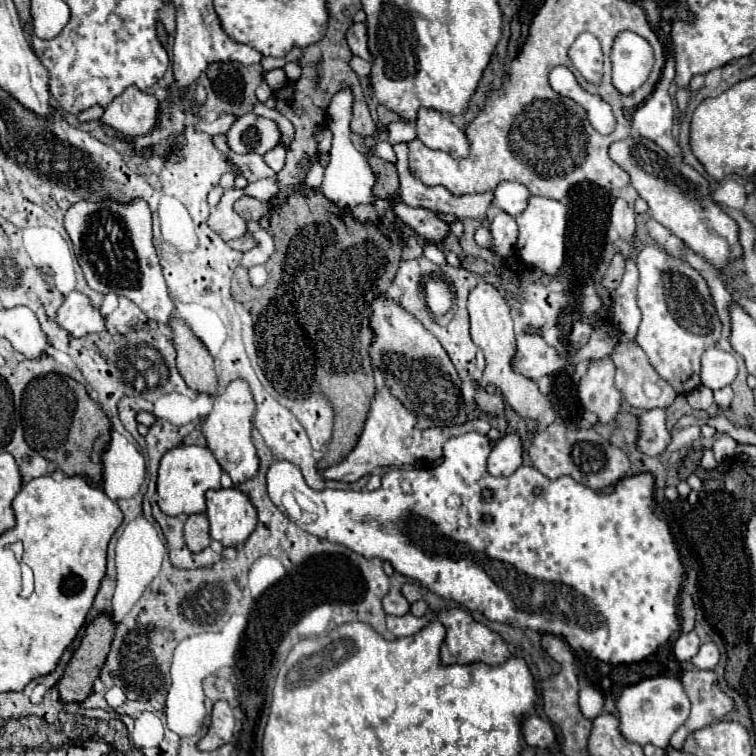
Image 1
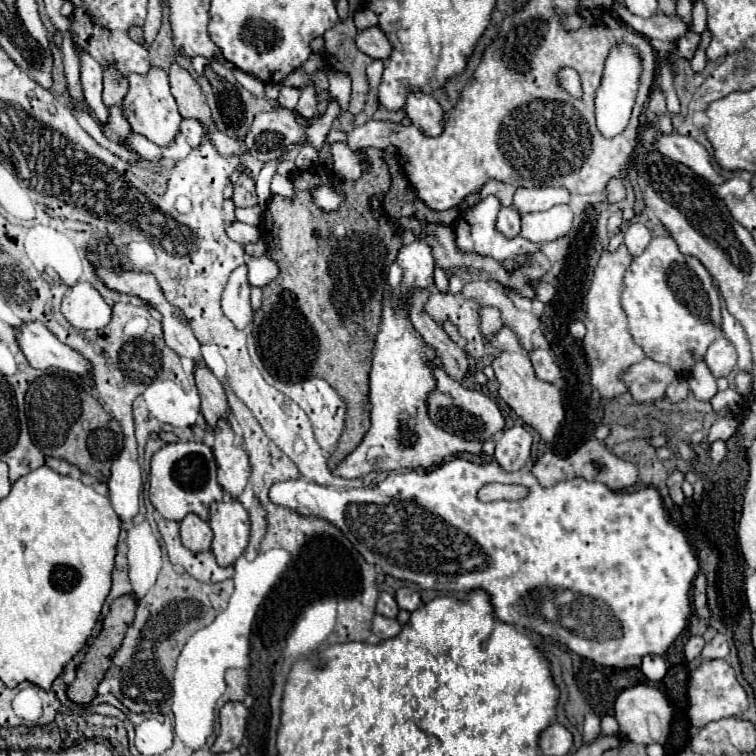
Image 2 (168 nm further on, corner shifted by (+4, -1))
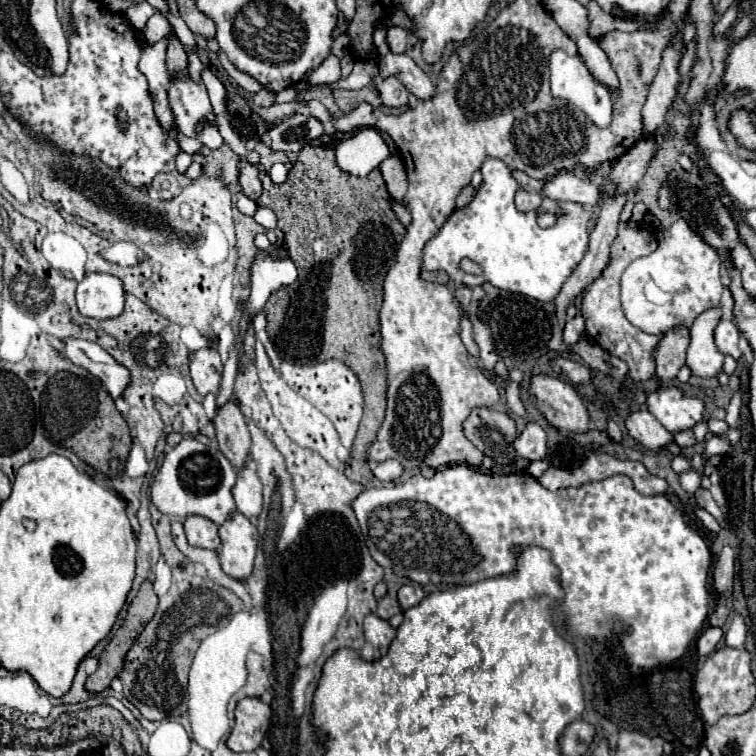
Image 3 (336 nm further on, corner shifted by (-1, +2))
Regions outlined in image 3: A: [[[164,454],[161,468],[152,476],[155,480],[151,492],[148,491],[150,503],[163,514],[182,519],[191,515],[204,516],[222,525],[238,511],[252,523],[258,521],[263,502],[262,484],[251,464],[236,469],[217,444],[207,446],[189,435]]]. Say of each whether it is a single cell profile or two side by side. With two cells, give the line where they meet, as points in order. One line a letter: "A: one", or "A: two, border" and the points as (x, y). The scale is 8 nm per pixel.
A: two, border (238, 469), (234, 486), (231, 489), (237, 510)

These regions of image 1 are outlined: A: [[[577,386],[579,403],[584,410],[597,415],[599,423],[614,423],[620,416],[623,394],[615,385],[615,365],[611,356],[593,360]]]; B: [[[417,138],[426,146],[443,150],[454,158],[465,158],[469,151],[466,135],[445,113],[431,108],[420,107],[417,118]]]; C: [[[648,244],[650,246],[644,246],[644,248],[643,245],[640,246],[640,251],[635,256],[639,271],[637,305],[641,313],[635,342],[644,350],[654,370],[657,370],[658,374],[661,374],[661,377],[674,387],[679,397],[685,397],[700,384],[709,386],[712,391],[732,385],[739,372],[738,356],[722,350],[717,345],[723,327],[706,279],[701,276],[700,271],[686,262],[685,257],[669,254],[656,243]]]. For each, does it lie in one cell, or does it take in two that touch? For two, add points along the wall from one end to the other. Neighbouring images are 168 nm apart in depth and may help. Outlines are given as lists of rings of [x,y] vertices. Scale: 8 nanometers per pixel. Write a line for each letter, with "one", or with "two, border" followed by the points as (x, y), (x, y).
A: one
B: one
C: two, border (716, 345), (714, 344), (710, 347), (700, 358), (700, 380), (702, 383)

